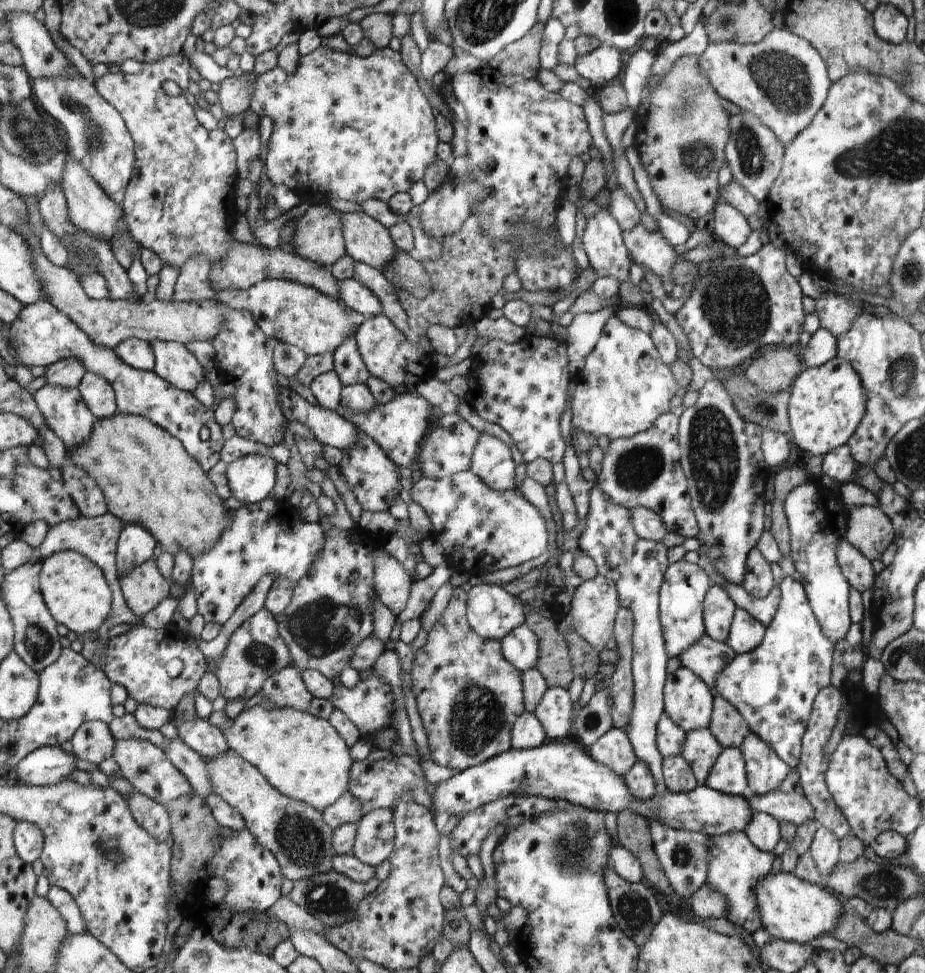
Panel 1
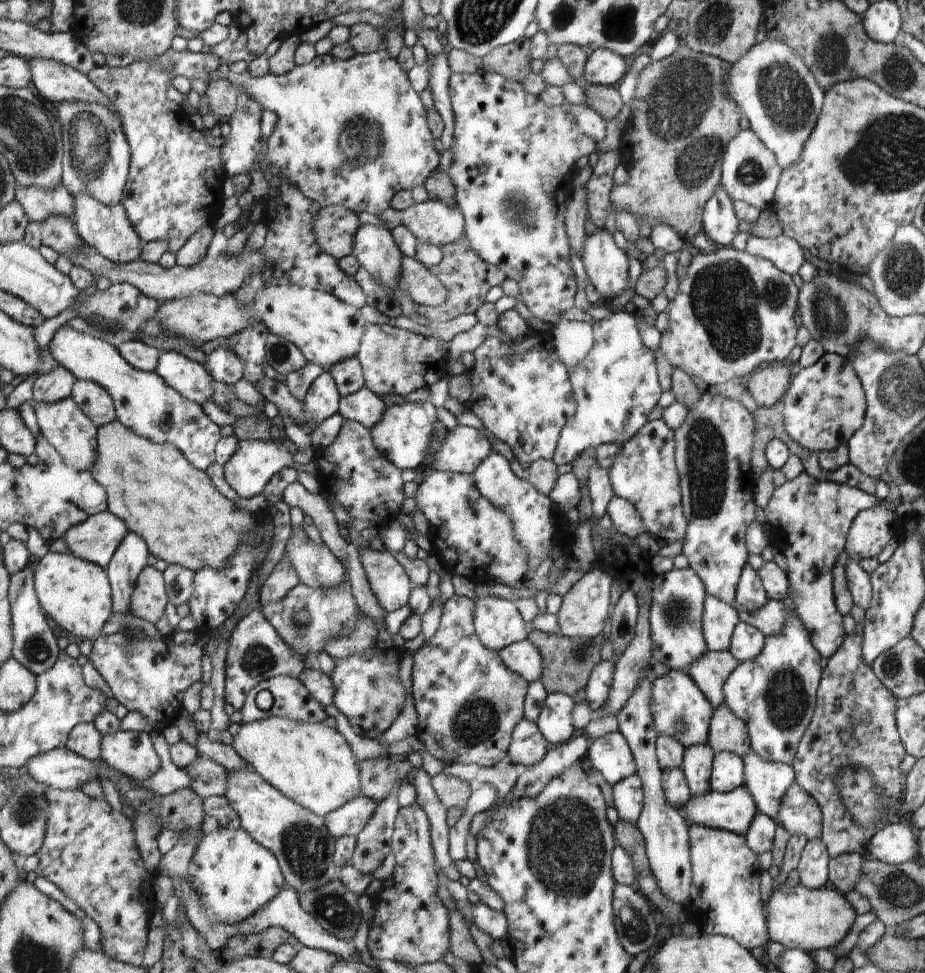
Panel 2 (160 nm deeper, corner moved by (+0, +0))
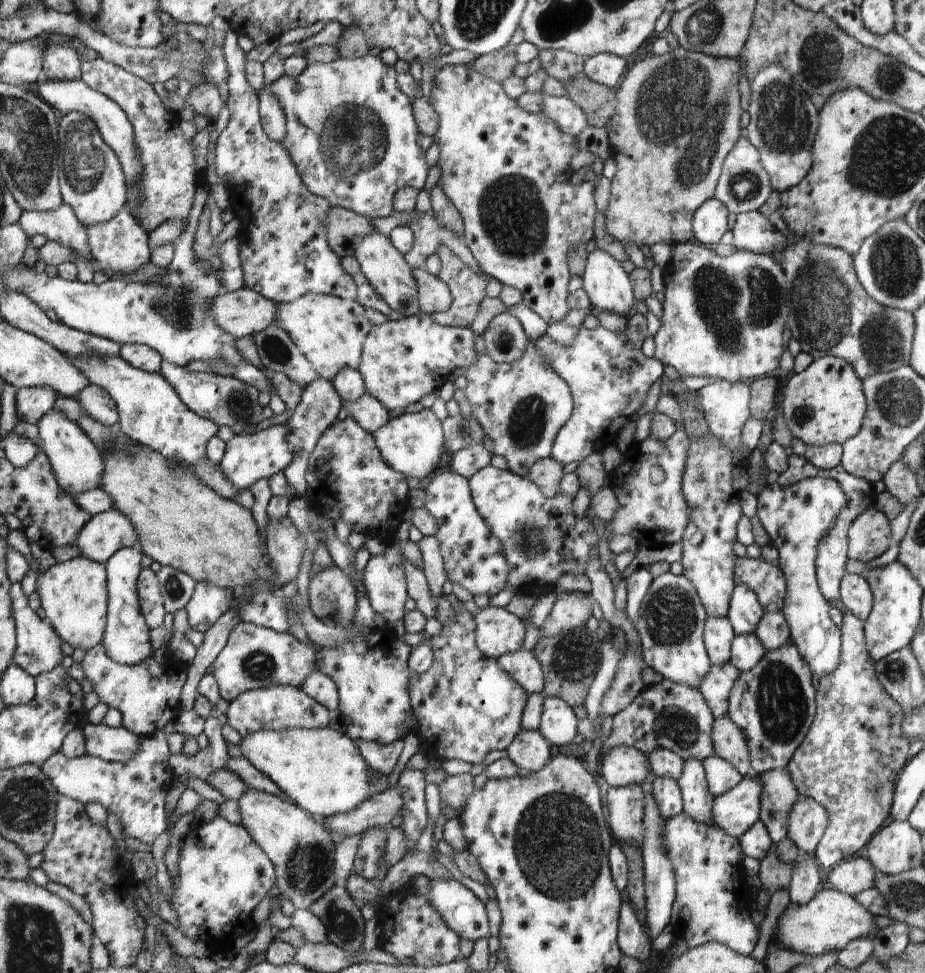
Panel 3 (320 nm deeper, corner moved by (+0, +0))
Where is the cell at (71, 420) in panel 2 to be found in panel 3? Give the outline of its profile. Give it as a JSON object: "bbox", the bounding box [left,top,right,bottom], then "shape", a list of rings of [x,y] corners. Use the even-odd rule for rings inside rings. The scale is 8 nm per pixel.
{"bbox":[36,408,106,495],"shape":[[[53,408],[36,425],[40,448],[48,457],[57,483],[64,493],[79,495],[100,488],[106,470],[102,451],[84,434],[78,423],[68,420],[59,410]]]}

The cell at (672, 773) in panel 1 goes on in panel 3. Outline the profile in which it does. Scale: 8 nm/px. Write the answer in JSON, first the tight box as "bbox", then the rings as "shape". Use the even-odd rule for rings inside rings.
{"bbox":[651,777,683,820],"shape":[[[656,777],[652,781],[651,793],[664,820],[671,820],[683,812],[683,793],[673,778]]]}

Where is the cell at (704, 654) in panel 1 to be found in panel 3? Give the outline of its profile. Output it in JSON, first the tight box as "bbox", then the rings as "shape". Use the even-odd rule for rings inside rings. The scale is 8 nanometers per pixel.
{"bbox":[699,663,740,718],"shape":[[[732,663],[726,665],[714,666],[707,674],[704,682],[699,686],[707,705],[711,707],[711,713],[714,718],[722,718],[727,714],[731,690],[735,682],[740,677],[739,671]]]}

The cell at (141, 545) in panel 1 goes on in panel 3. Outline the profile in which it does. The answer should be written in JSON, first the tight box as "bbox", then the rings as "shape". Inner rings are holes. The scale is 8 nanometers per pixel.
{"bbox":[101,547,154,665],"shape":[[[124,547],[105,562],[107,566],[107,589],[108,589],[108,624],[104,627],[104,640],[101,642],[107,649],[107,654],[117,663],[135,665],[152,656],[154,648],[150,642],[150,628],[146,624],[144,615],[141,613],[139,596],[137,593],[137,578],[142,570],[143,551],[138,547]]]}

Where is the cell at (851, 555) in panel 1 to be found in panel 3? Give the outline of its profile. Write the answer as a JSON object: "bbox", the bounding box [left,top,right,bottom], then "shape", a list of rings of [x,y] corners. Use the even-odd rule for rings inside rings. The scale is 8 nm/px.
{"bbox":[839,573,873,622],"shape":[[[846,573],[841,580],[839,599],[857,619],[864,622],[873,607],[873,594],[865,575]]]}

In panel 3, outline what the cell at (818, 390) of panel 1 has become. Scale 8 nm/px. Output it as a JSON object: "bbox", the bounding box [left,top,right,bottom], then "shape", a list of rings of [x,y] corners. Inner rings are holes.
{"bbox":[781,355,867,445],"shape":[[[826,355],[813,360],[802,372],[791,376],[782,393],[781,415],[793,438],[800,438],[805,445],[842,445],[861,429],[867,407],[863,382],[844,359]]]}

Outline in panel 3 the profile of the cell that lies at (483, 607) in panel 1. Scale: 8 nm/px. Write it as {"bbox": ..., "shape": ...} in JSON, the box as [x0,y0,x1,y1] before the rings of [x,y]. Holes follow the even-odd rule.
{"bbox":[475,606,524,659],"shape":[[[486,606],[479,609],[475,622],[480,622],[480,634],[475,634],[475,641],[480,642],[479,649],[484,650],[488,658],[497,659],[503,654],[523,649],[524,620],[504,607]]]}

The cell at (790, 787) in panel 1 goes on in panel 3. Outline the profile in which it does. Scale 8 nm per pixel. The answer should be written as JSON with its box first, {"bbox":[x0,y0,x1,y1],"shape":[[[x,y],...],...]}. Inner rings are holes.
{"bbox":[788,794,830,856],"shape":[[[799,794],[789,818],[788,834],[806,856],[814,856],[823,834],[830,826],[830,814],[816,799]]]}

